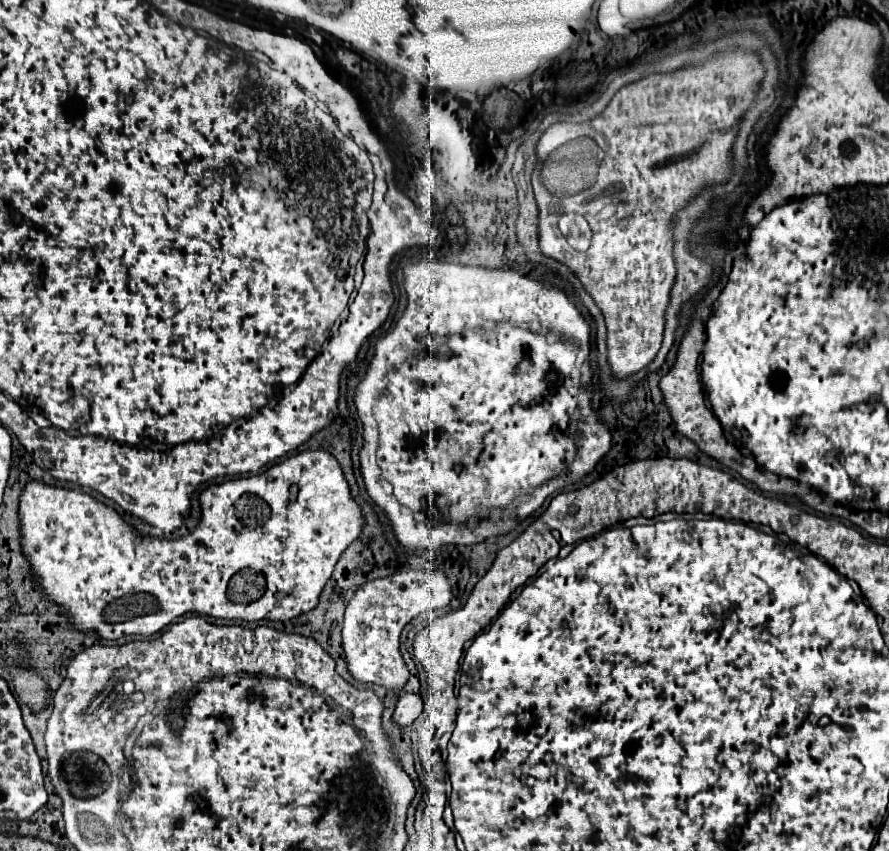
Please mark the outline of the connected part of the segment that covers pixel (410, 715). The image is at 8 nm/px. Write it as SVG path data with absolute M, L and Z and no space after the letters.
M404 692L398 698L396 704L396 712L394 712L394 722L398 722L400 726L410 726L422 712L422 696L414 694L414 692Z

